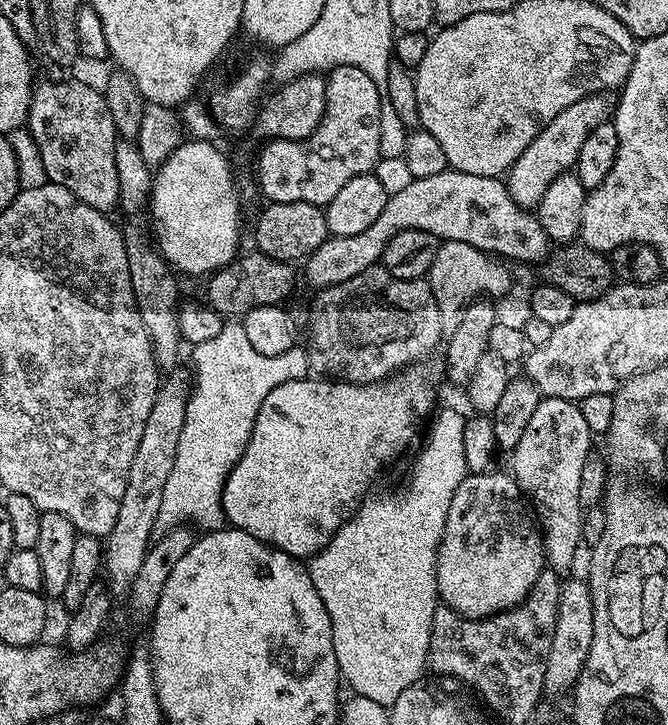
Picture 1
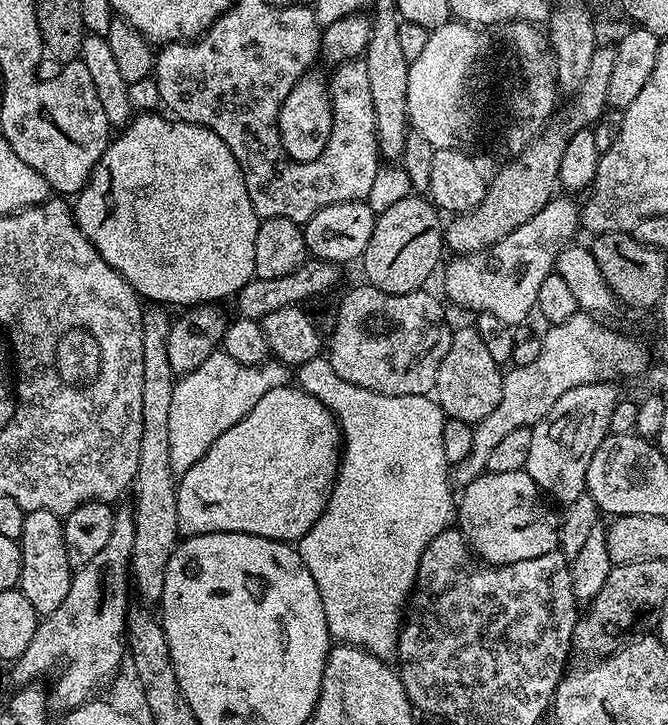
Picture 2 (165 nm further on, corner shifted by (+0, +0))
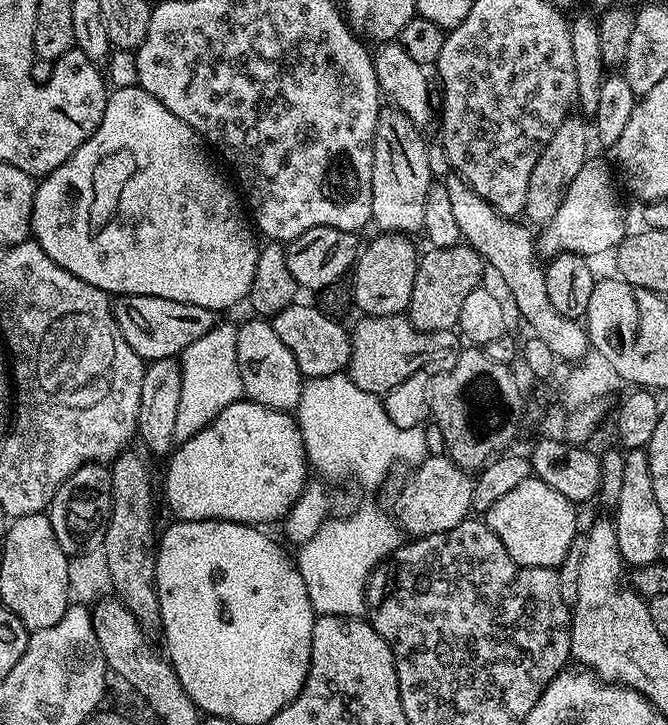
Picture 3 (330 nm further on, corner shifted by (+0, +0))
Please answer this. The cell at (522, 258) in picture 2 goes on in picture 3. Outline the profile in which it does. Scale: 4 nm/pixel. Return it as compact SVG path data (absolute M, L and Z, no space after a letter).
M596 156L583 164L574 180L564 191L562 204L555 211L554 218L541 227L537 235L537 251L546 258L560 253L578 253L579 256L595 258L611 253L626 235L624 214L614 186L609 166Z

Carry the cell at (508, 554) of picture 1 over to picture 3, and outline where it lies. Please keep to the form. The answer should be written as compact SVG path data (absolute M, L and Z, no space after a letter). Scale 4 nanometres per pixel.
M529 478L518 482L486 514L486 523L506 546L506 554L521 566L558 569L571 544L578 539L576 532L577 505L562 498L558 490L550 490L546 482Z

